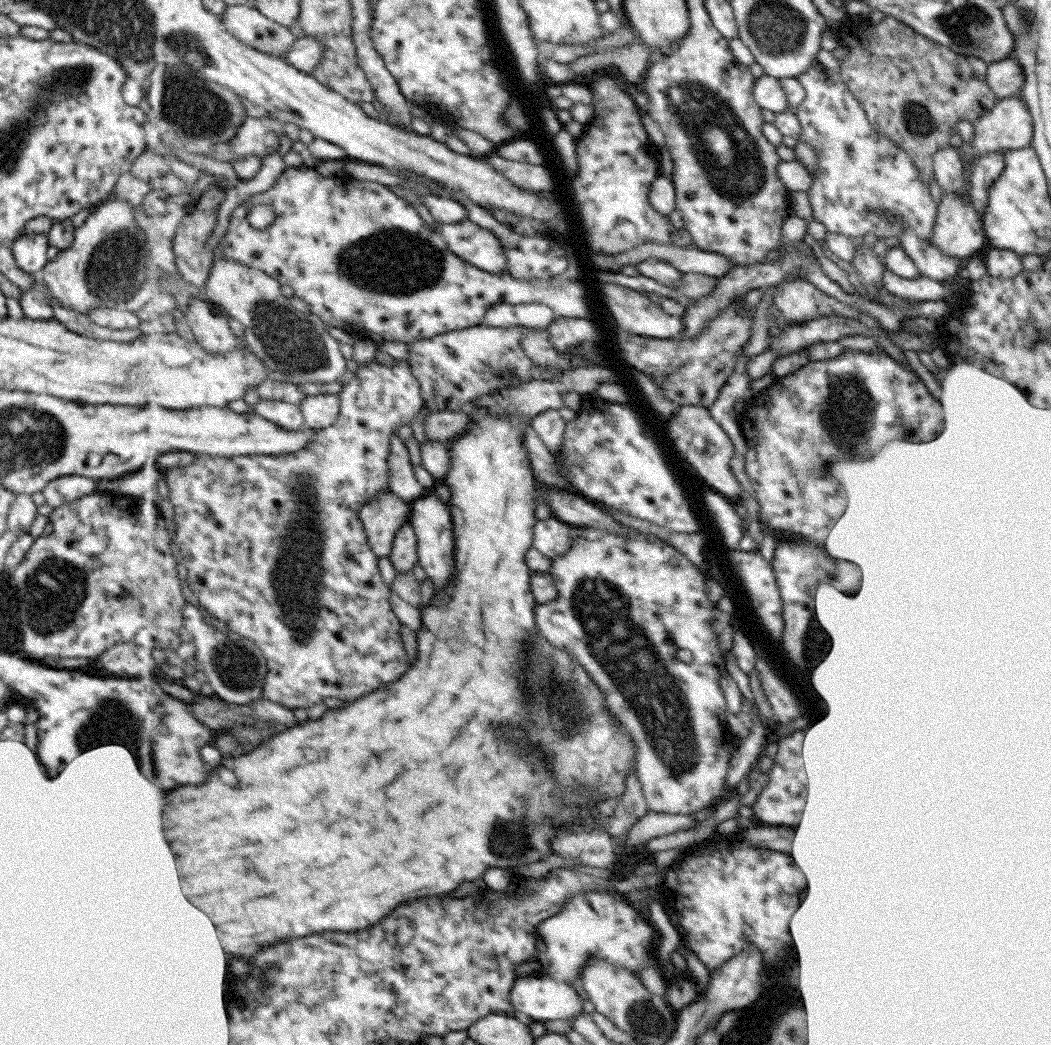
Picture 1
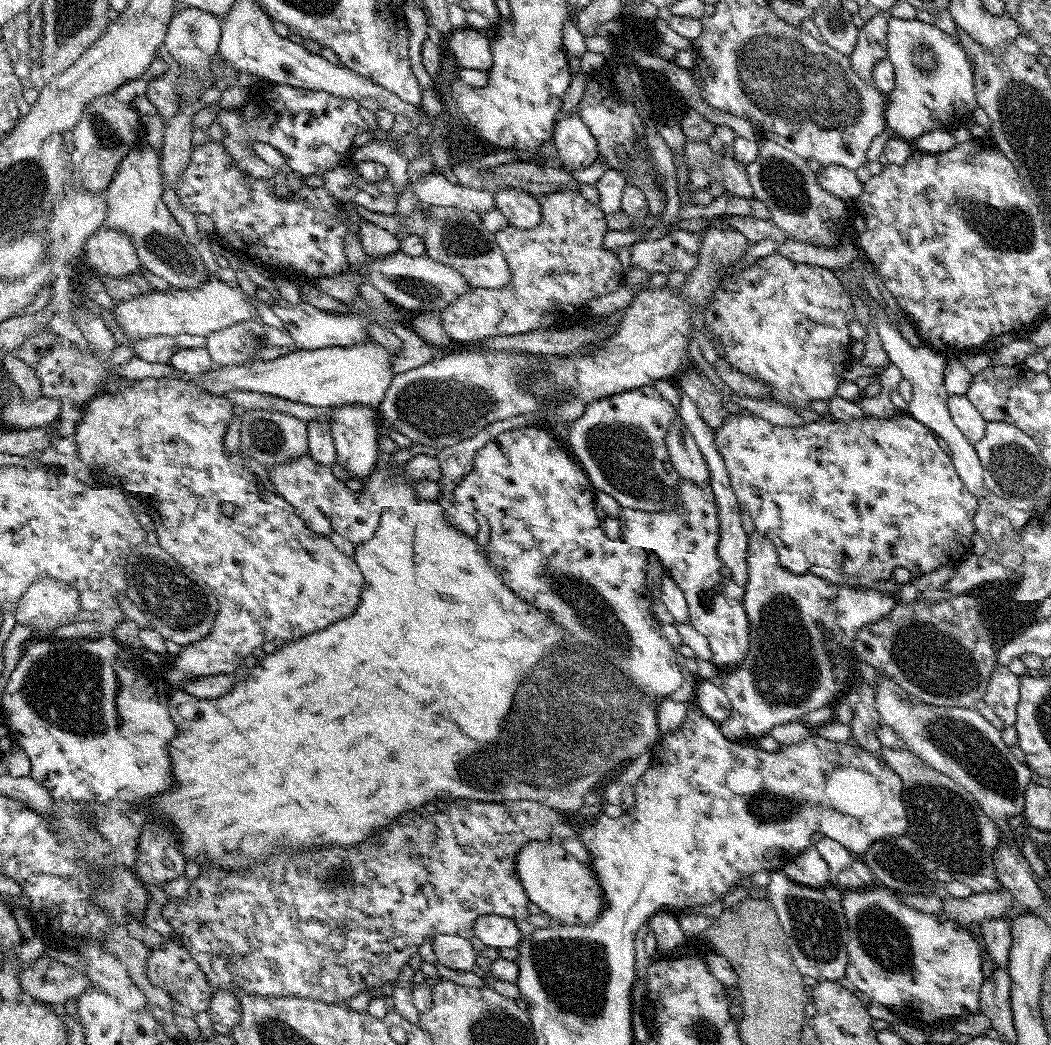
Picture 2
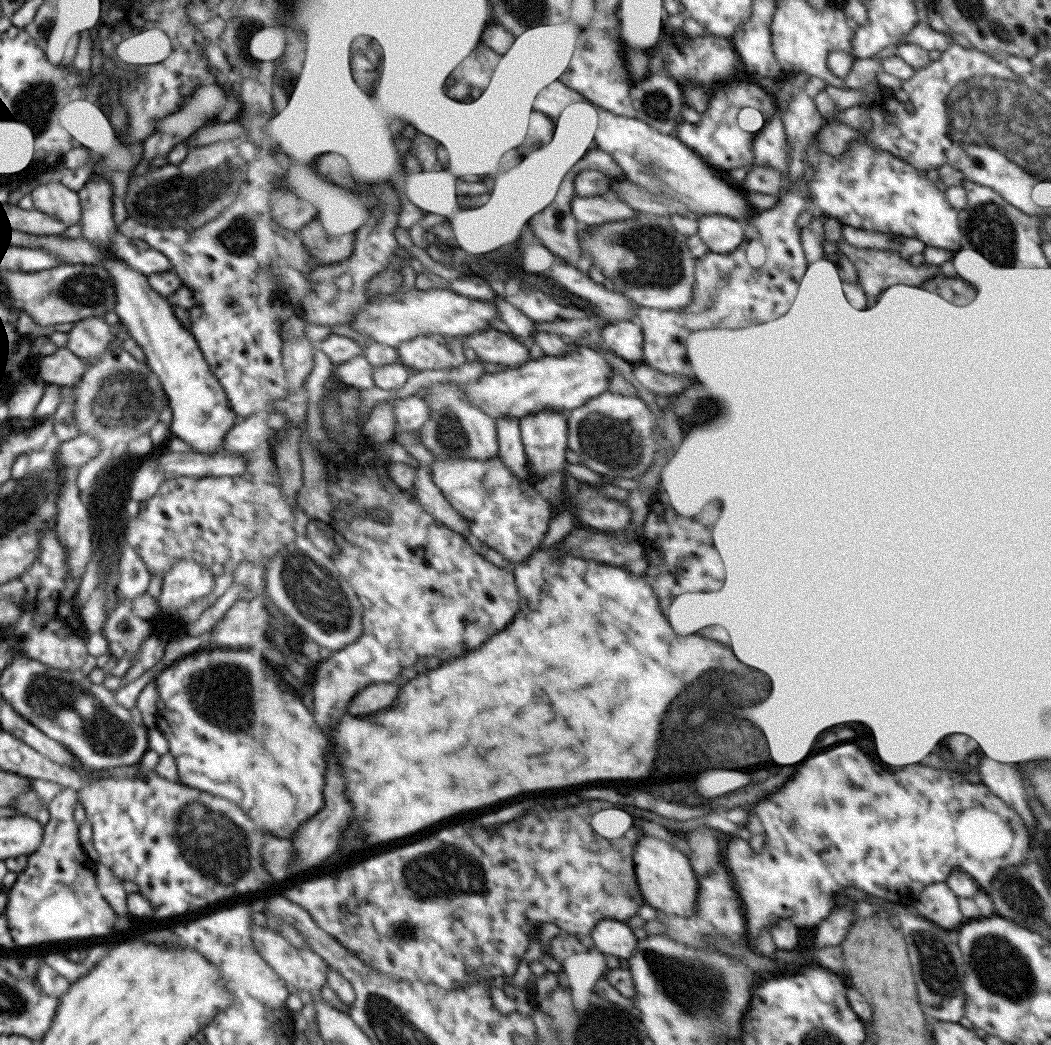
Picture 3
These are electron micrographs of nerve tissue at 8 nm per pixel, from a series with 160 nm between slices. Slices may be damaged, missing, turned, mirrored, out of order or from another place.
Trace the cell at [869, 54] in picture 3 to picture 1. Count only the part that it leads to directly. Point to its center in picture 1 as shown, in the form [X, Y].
[783, 27]

